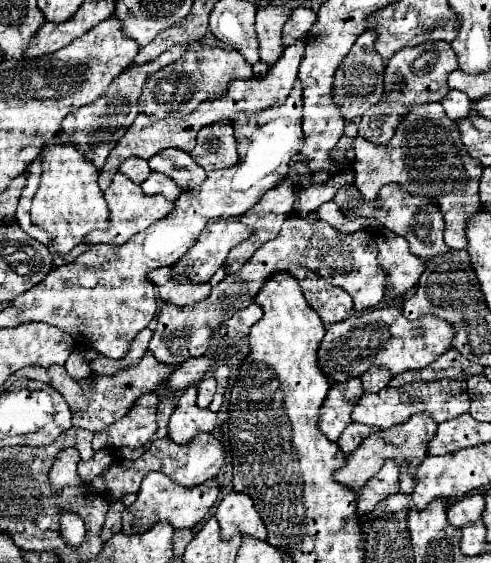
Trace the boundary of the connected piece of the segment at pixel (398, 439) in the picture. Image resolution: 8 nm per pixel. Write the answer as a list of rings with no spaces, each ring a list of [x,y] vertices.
[[[414,415],[408,423],[390,427],[386,431],[372,433],[368,439],[362,441],[362,445],[356,451],[352,451],[348,455],[346,465],[336,473],[336,479],[354,491],[360,491],[360,487],[380,471],[380,467],[384,465],[386,459],[392,459],[398,465],[406,463],[410,467],[410,477],[416,477],[416,469],[424,461],[428,441],[436,435],[436,429],[438,429],[438,425],[434,423],[434,419],[430,415]]]

